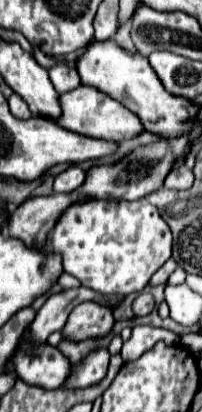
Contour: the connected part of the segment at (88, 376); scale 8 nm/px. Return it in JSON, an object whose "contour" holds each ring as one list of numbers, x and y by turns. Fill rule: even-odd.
{"contour":[[106,349,90,353,82,363,74,363,74,373,66,379,64,387,92,387,98,385,108,371,110,355]]}

